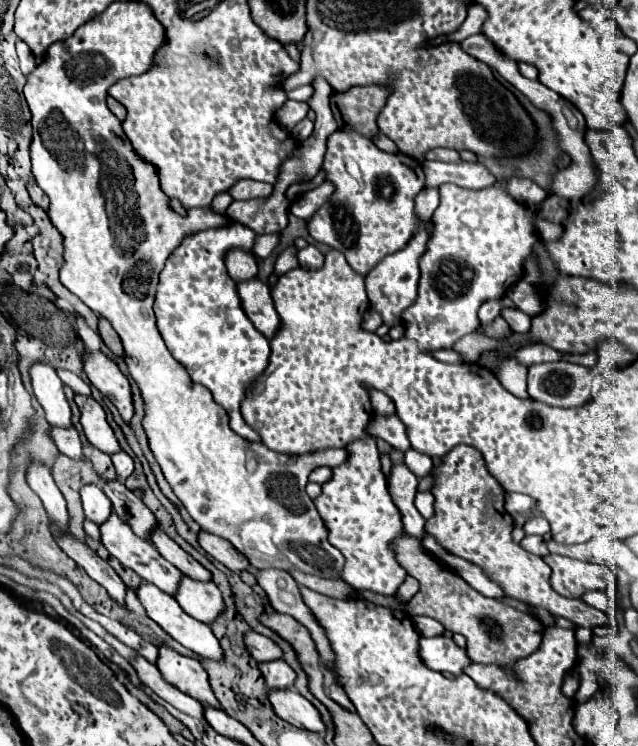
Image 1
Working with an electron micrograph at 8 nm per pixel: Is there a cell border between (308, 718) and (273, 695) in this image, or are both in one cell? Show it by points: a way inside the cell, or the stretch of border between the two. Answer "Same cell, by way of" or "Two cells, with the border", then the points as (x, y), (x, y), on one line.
Same cell, by way of (291, 702)

